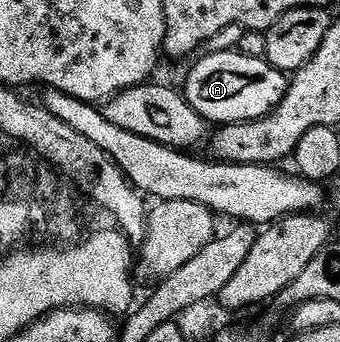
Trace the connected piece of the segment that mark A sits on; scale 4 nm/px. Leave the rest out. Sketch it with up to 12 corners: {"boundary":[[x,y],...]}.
{"boundary":[[207,52],[181,90],[208,124],[264,118],[288,75],[266,58]]}

